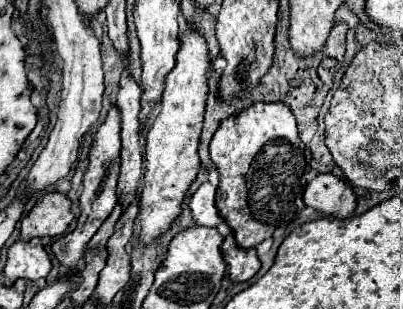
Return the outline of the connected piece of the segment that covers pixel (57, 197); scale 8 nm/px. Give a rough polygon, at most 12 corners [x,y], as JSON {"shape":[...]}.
{"shape":[[48,192],[22,220],[22,240],[64,234],[68,196]]}

